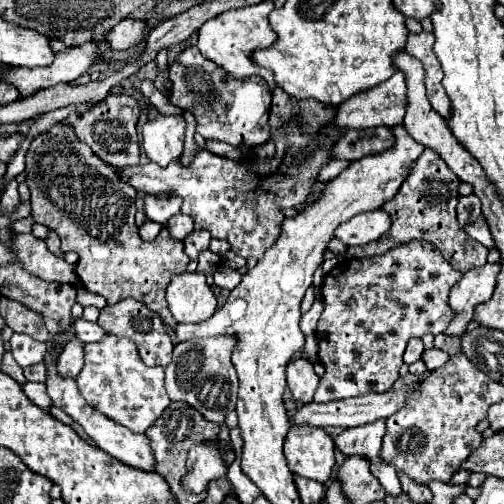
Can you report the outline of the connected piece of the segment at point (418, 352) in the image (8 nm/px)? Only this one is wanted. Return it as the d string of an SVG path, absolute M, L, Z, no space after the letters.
M411 338L407 344L407 350L405 350L405 364L413 364L413 362L421 360L423 350L425 350L423 342L419 338Z

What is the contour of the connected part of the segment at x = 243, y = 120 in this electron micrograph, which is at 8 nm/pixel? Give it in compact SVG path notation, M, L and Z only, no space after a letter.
M191 46L185 48L173 66L169 66L171 102L179 108L187 108L197 118L197 132L203 138L215 138L233 146L251 144L259 146L269 140L267 114L271 106L271 90L261 78L235 80L223 68L205 60L201 52Z

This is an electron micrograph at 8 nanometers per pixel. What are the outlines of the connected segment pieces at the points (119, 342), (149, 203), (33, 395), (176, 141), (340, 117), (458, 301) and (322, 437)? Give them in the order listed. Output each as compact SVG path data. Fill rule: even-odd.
M105 336L101 342L85 344L85 366L77 376L77 386L87 404L97 408L101 414L123 424L131 432L145 432L171 404L163 378L165 368L147 368L131 340Z
M145 196L145 216L149 220L155 220L159 224L167 224L175 214L181 212L181 200L179 198L155 198Z
M23 382L23 392L27 392L27 396L37 404L41 406L43 410L49 412L49 406L51 406L51 398L47 396L47 390L45 390L45 384L35 384L35 382Z
M157 116L155 120L149 120L141 132L147 158L161 166L177 160L183 152L185 126L187 122L183 116Z
M399 70L389 80L385 80L383 84L369 88L367 92L359 92L359 94L351 96L349 100L345 100L337 108L335 122L339 126L343 126L345 130L375 128L375 126L397 126L397 124L403 124L405 112L407 112L407 84L405 84L405 74Z
M487 262L485 266L473 268L463 274L463 278L455 284L455 288L451 290L451 296L449 296L449 304L457 312L457 318L449 324L445 334L461 336L465 332L465 326L473 318L475 306L491 298L499 268L501 268L499 264Z
M291 426L285 438L285 458L293 474L325 484L335 468L335 442L323 428Z

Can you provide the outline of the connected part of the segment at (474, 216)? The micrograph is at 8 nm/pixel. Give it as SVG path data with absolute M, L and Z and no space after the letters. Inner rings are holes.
M475 194L471 196L461 196L459 204L457 204L457 220L459 226L477 242L485 244L487 248L493 248L493 238L491 232L487 228L487 220L483 220L483 212L481 212L481 202Z

